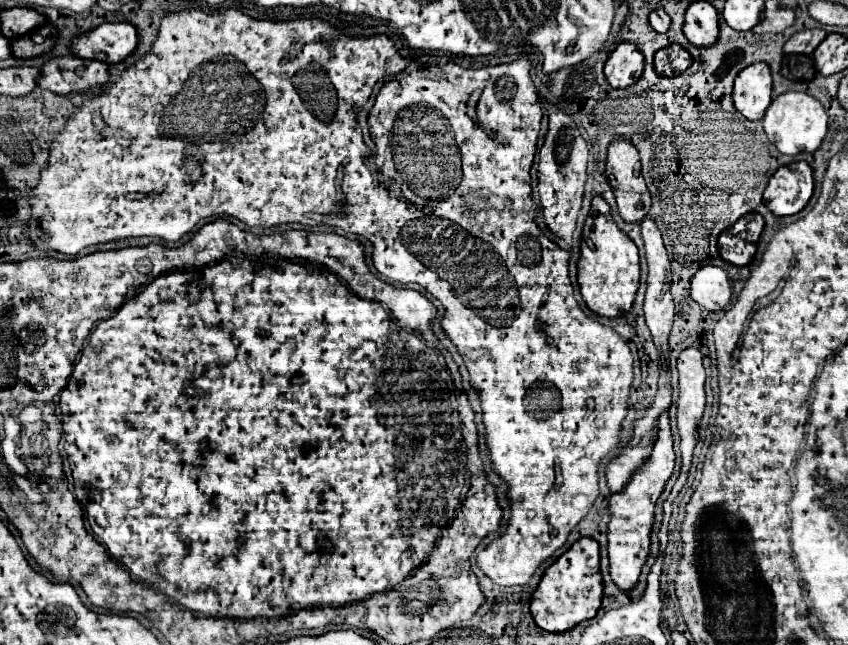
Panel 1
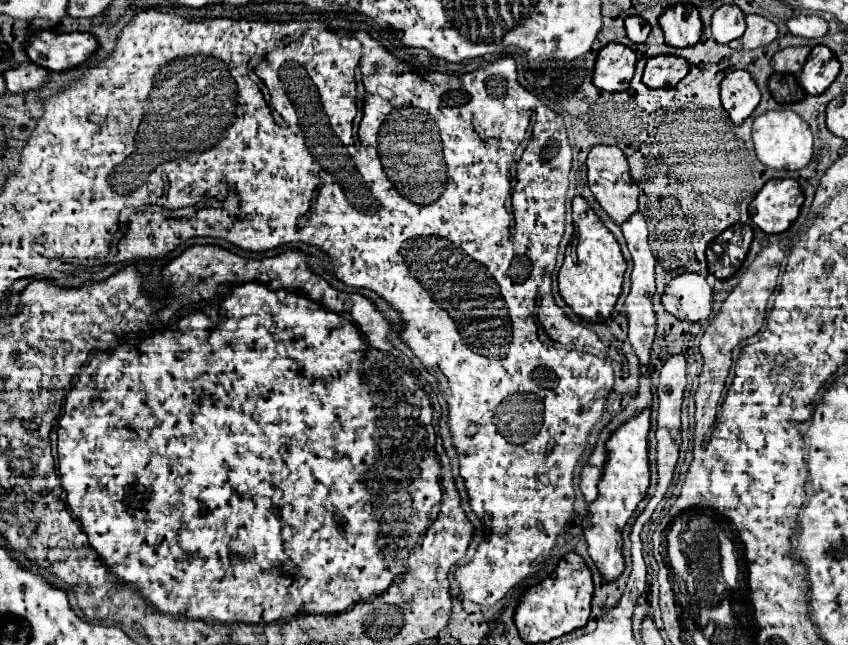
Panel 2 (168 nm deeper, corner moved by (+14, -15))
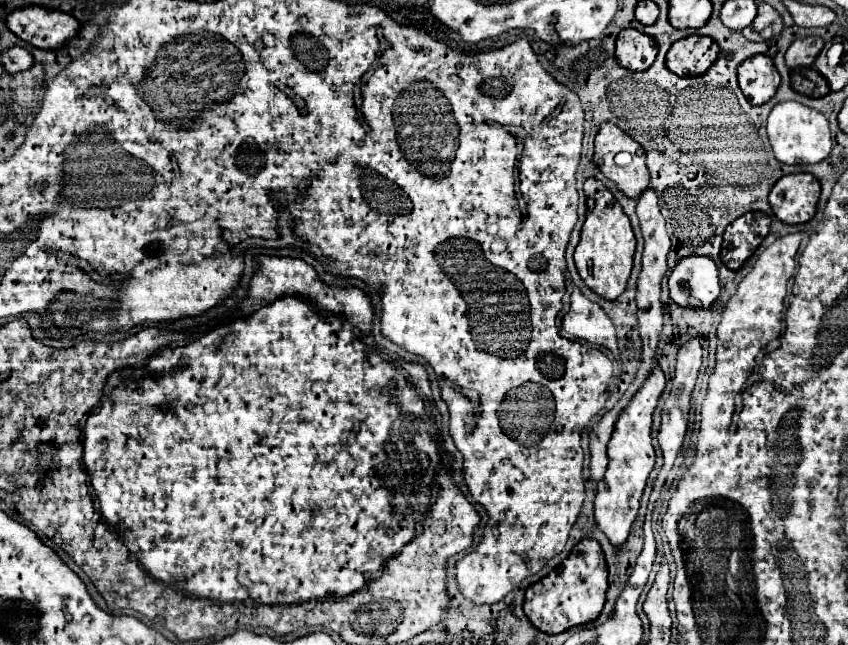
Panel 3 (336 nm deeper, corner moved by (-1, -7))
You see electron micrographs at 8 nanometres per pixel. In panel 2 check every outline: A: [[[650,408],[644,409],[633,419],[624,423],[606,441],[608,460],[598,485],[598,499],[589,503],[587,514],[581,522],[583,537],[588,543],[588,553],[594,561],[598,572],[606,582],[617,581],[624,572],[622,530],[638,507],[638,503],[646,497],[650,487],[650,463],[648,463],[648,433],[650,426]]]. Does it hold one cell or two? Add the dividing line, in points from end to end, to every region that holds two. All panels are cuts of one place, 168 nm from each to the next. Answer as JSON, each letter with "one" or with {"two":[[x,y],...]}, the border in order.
{"A":"one"}

